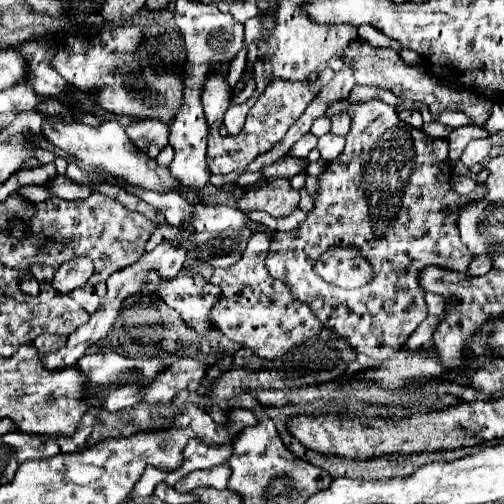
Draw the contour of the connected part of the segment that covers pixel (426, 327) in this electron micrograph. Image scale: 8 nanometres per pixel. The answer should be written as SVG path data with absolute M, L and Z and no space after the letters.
M429 316L429 318L425 318L425 322L421 322L421 324L415 328L415 332L413 332L413 334L409 336L409 340L403 344L403 348L405 348L407 352L413 352L413 350L421 348L423 342L431 340L431 334L433 334L433 330L435 330L435 322L439 322L439 316Z

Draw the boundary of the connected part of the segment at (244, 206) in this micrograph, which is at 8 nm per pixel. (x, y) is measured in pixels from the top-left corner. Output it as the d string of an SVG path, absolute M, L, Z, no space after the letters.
M277 178L277 180L269 180L269 184L265 188L245 192L243 198L239 200L237 208L241 212L263 210L263 212L271 214L273 218L281 218L281 216L287 216L293 210L297 210L297 204L299 204L299 192L291 190L289 180Z

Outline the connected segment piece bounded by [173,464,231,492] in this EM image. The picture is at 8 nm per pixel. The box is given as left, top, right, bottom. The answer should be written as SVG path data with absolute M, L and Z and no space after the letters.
M221 464L221 466L215 466L211 470L197 470L197 472L191 472L187 474L185 478L181 478L173 488L177 492L191 492L195 488L203 488L203 486L213 486L217 490L223 490L227 488L227 478L231 476L231 470L229 466Z

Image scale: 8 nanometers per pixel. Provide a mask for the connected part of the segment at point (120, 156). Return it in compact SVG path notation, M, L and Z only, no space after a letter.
M45 120L41 126L41 134L49 144L61 148L63 152L73 154L79 162L83 162L83 166L89 166L89 164L103 166L111 176L119 174L119 178L123 178L125 182L129 182L133 186L141 186L145 190L175 190L177 192L175 180L171 178L169 170L161 168L155 160L147 158L147 154L139 154L139 150L135 150L133 142L127 138L125 128L115 120L103 122L103 126L99 126L99 130L83 126L81 122L65 124L65 122Z

